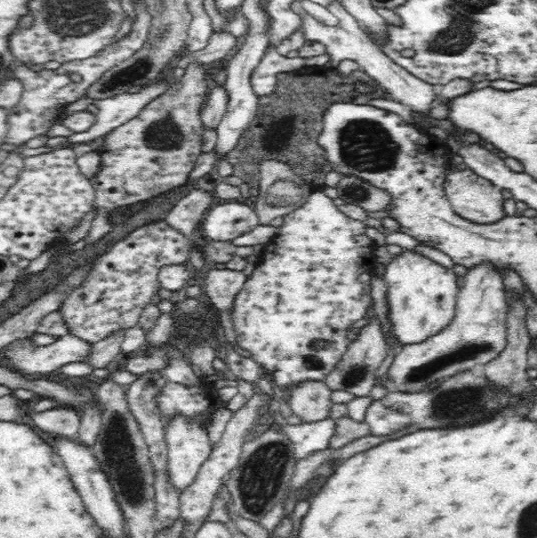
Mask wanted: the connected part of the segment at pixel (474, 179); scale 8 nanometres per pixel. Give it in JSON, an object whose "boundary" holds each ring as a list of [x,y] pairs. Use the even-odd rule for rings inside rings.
{"boundary":[[[459,169],[445,174],[442,190],[451,209],[466,220],[493,223],[503,218],[501,189],[472,169]]]}

